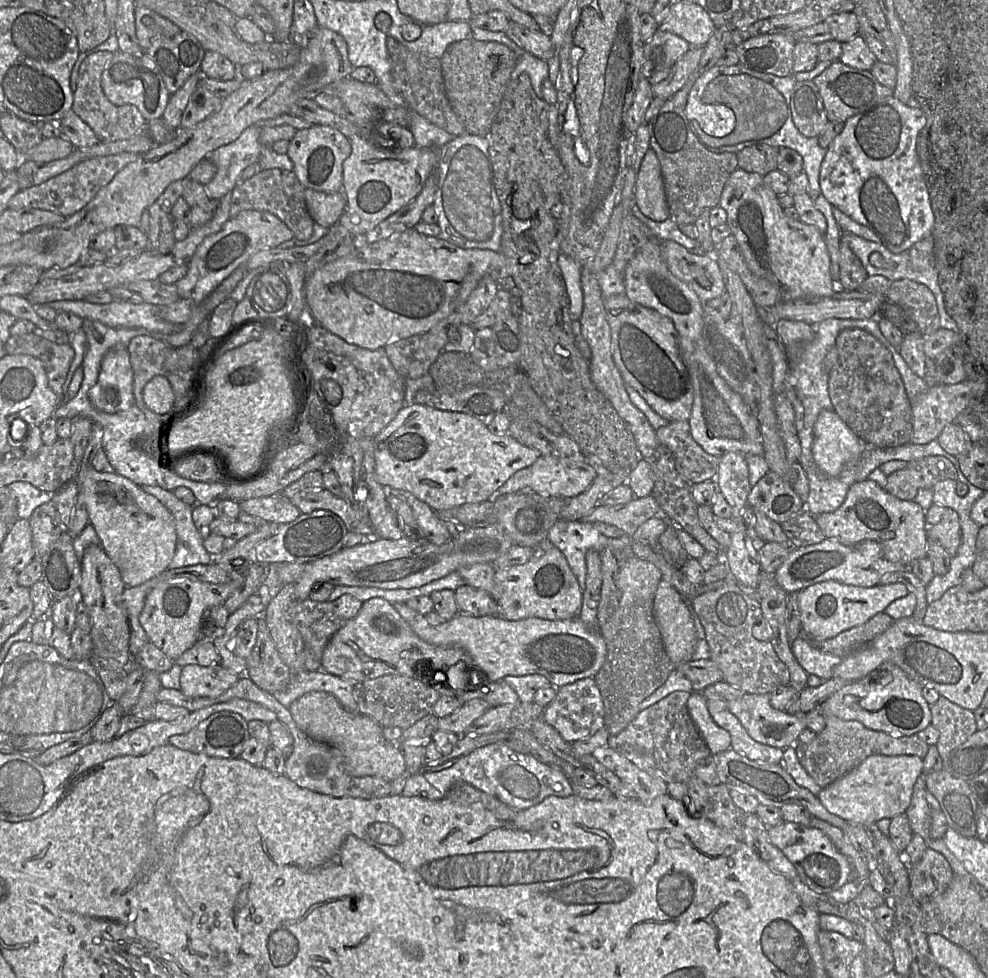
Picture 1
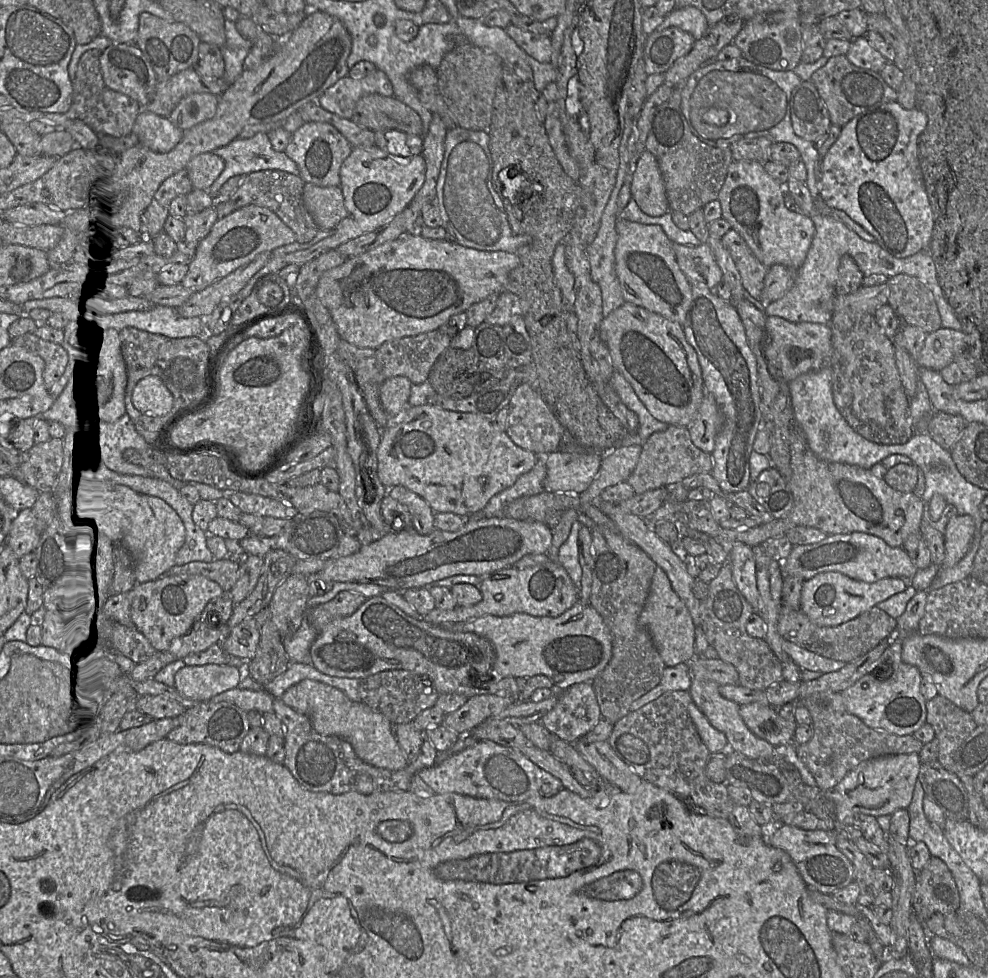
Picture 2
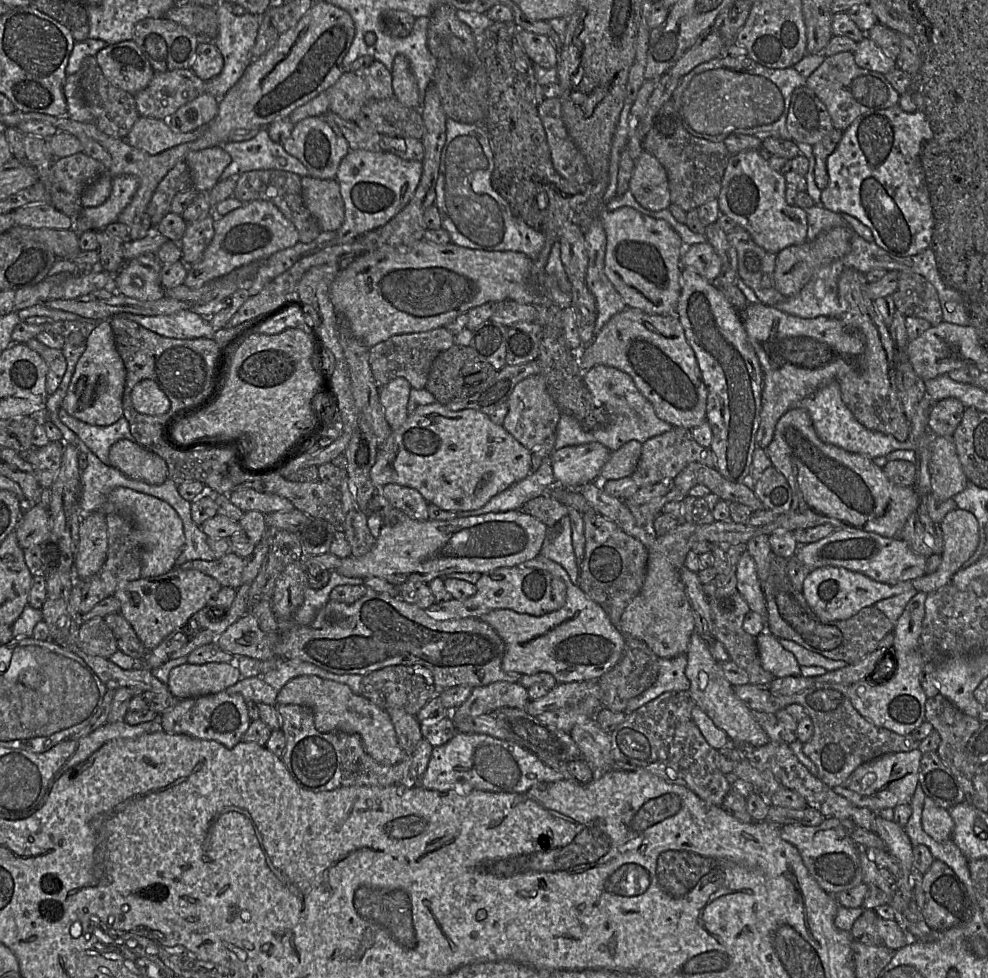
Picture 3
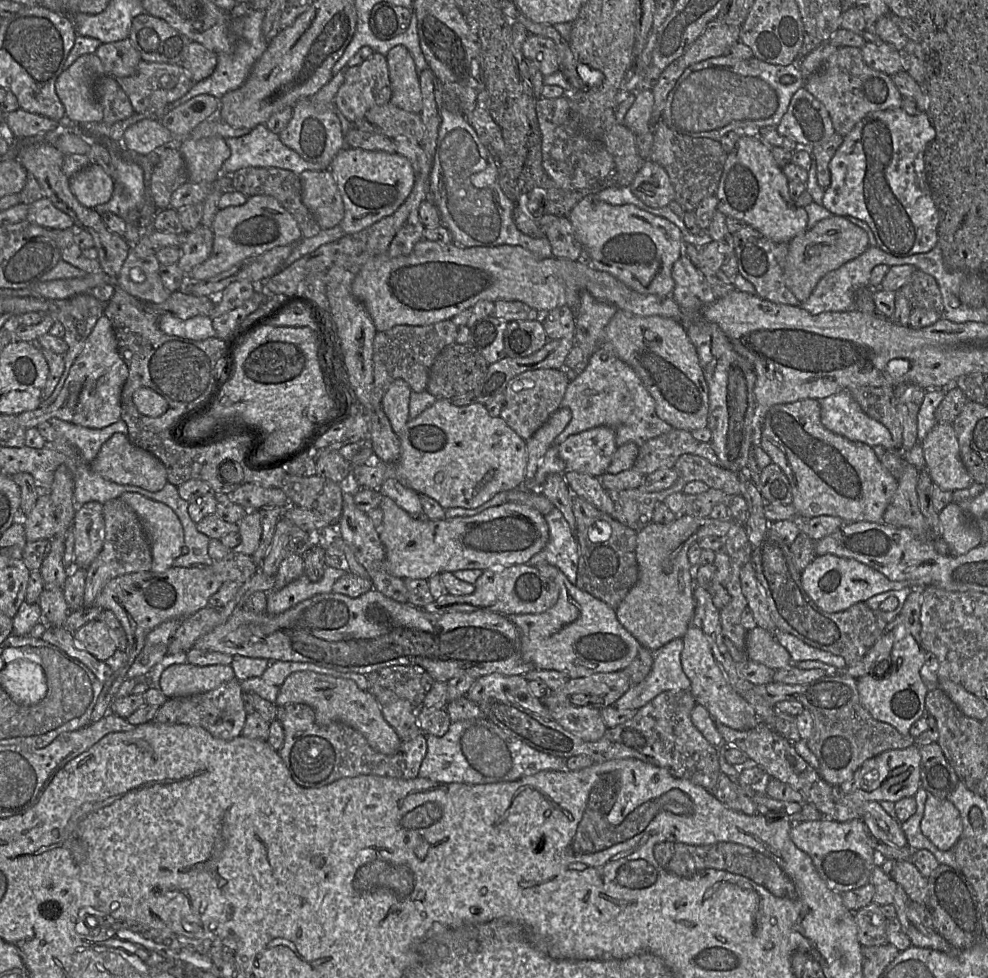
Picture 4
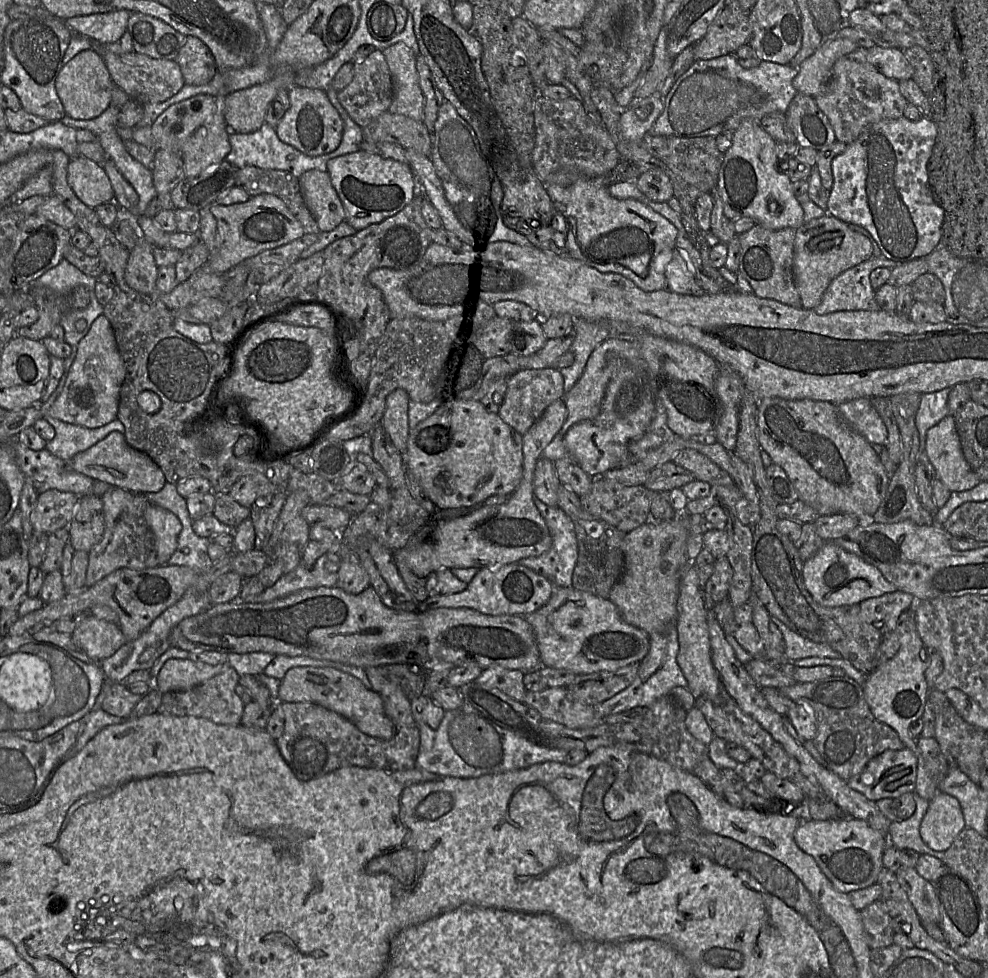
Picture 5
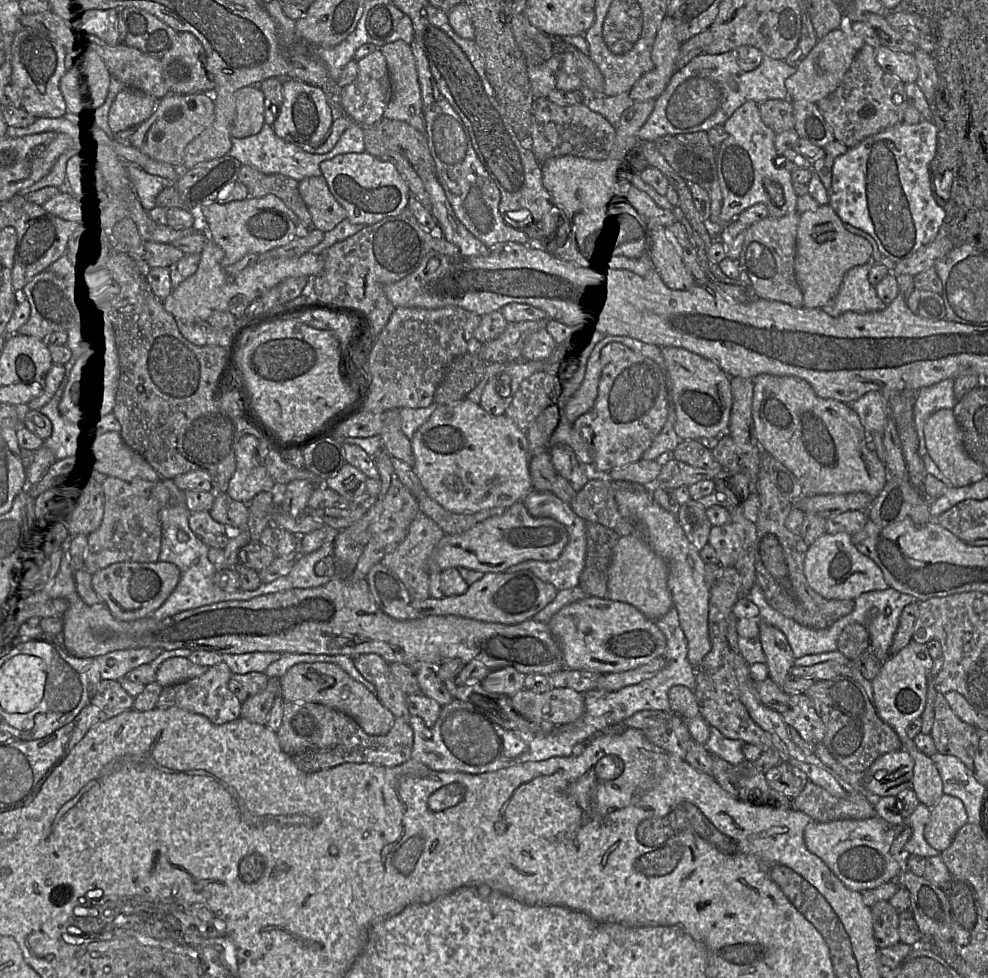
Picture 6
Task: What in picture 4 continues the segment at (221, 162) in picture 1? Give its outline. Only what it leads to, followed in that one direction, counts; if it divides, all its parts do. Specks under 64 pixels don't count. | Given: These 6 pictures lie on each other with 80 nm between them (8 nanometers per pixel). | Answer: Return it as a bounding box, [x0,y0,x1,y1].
[221,124,327,176]

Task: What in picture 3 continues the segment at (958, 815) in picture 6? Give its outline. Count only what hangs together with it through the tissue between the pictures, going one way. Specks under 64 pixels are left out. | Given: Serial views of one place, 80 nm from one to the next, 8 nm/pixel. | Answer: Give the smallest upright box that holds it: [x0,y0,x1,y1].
[921,797,954,841]

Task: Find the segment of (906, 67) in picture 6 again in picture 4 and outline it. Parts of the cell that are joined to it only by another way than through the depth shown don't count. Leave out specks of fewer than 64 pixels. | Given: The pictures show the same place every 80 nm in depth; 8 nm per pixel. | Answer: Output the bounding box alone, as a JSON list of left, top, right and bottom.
[861,42,904,76]

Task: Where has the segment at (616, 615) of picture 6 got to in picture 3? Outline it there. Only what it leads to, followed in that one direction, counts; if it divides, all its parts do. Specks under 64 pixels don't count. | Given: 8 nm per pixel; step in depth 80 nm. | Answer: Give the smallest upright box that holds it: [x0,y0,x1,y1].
[480,554,625,684]

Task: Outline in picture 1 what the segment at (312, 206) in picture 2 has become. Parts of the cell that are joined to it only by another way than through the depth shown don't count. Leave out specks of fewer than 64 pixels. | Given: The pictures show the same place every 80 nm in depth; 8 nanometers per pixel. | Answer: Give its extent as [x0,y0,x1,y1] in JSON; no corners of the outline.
[305,189,346,227]

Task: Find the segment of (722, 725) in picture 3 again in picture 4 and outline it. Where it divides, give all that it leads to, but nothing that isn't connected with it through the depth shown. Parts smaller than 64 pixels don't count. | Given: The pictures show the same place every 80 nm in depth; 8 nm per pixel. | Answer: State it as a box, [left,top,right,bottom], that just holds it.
[681,615,760,731]

